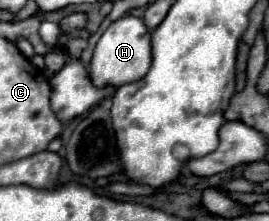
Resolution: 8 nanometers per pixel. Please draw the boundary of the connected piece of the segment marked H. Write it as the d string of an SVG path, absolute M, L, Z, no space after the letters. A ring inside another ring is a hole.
M123 16L119 20L115 20L99 38L95 50L93 50L93 58L89 64L89 76L91 82L97 88L119 88L123 84L131 84L141 80L149 66L151 66L151 44L149 44L149 30L145 28L141 18L135 16Z

